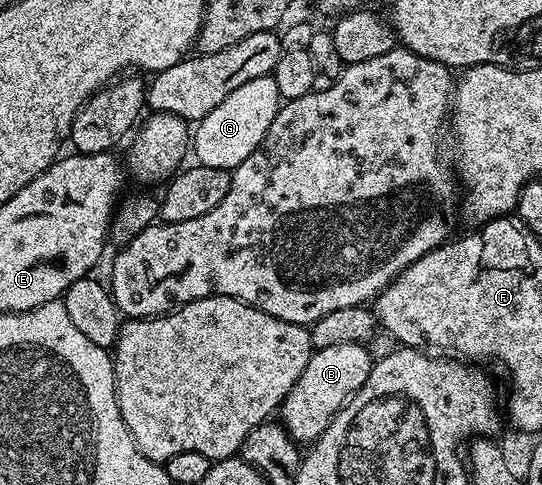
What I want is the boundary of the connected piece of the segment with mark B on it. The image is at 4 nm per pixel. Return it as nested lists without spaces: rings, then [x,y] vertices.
[[[366,343],[314,349],[305,370],[301,370],[301,378],[293,382],[293,390],[289,390],[277,409],[278,419],[286,428],[288,436],[303,446],[315,441],[327,429],[329,422],[333,422],[343,405],[353,398],[353,394],[365,386],[372,363],[372,349]]]

